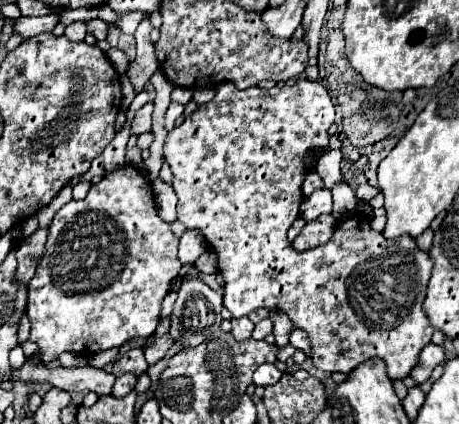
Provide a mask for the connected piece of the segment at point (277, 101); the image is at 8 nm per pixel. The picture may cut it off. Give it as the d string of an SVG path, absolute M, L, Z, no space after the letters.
M301 79L297 81L295 85L281 85L281 87L273 87L273 89L259 89L259 87L249 87L249 89L237 89L235 85L231 83L223 83L217 87L217 95L213 101L205 103L205 105L199 105L199 109L187 117L179 127L175 127L173 131L169 131L167 139L165 139L165 159L173 171L173 189L179 197L179 203L177 203L177 213L179 213L179 221L189 227L189 229L199 229L207 243L211 245L211 249L215 251L217 255L217 269L225 281L225 295L223 295L223 301L227 305L227 309L233 313L233 317L243 317L243 315L249 315L253 309L259 309L259 307L267 307L267 309L275 309L275 311L283 311L289 315L289 319L293 321L295 327L303 329L309 339L311 339L311 345L313 345L313 355L311 355L311 361L317 369L321 371L327 371L327 373L333 373L333 371L339 371L339 373L345 373L349 375L357 365L365 363L367 359L373 359L373 357L379 357L385 361L387 365L387 375L395 381L395 379L405 379L411 369L417 365L417 359L419 359L419 353L425 345L431 343L431 335L435 331L435 327L429 323L429 317L427 313L423 311L423 299L425 299L425 289L427 289L427 283L429 283L429 277L431 277L431 267L433 267L433 259L421 251L415 243L413 237L409 235L401 235L397 239L385 239L381 233L373 231L369 227L369 219L345 219L339 223L339 227L335 229L333 237L329 243L325 243L323 247L315 247L311 251L295 251L293 245L287 241L287 229L289 225L299 217L300 205L304 198L303 191L301 191L301 185L303 185L303 177L307 177L309 173L309 165L305 161L305 157L319 149L319 151L329 151L329 135L327 135L327 129L331 127L335 119L335 107L333 107L333 101L327 93L327 89L319 83L319 81L309 81L309 79Z

